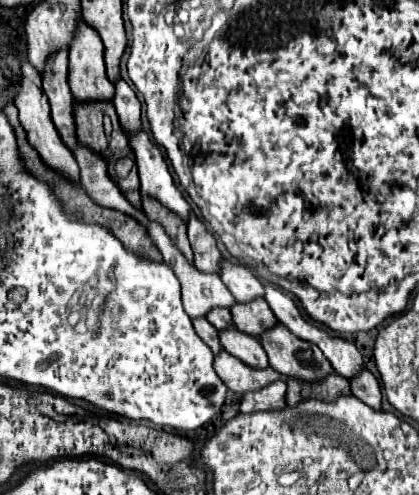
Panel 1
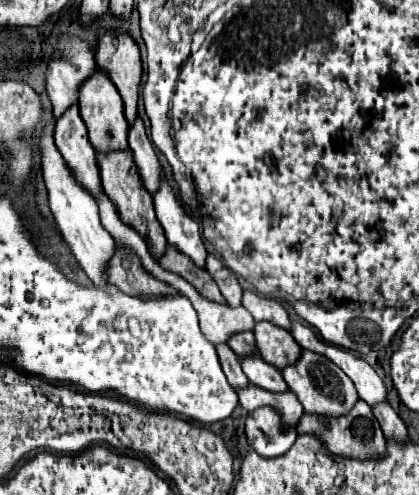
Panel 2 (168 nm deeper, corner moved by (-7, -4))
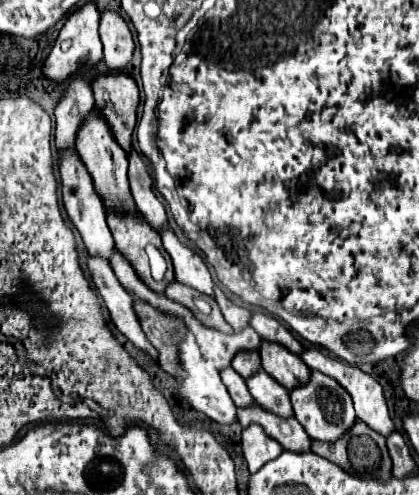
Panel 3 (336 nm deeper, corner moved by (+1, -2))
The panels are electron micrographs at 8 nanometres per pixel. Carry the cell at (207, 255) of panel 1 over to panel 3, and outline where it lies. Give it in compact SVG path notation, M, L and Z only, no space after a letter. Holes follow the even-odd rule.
M214 288L214 290L216 290L216 302L218 302L218 306L220 306L226 322L228 322L234 330L242 332L242 330L248 326L248 322L250 322L250 312L248 312L246 308L242 308L242 306L232 304L232 302L222 294L222 290L218 290L218 288Z

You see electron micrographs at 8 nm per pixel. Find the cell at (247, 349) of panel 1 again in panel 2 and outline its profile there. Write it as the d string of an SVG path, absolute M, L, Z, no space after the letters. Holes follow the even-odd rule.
M260 354L240 356L240 364L252 384L256 384L260 388L268 388L272 392L284 392L284 388L288 388L280 370L274 368L272 364L268 364Z

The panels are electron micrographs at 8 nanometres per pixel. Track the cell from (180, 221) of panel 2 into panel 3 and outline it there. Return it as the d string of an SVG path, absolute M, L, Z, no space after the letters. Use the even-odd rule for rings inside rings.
M166 230L162 234L162 242L164 242L164 248L174 262L176 280L184 286L192 286L200 294L214 298L212 276L210 276L204 260L196 254L196 250L190 248L188 244L182 244L172 230Z

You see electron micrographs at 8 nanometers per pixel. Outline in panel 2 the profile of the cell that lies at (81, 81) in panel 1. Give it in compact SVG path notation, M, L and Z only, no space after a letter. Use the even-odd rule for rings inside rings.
M96 68L96 72L80 84L78 96L80 96L78 98L80 116L88 128L92 146L94 148L126 148L128 146L128 140L126 140L128 120L124 116L124 104L120 100L118 90L112 84L112 80L104 72L100 72L100 68Z

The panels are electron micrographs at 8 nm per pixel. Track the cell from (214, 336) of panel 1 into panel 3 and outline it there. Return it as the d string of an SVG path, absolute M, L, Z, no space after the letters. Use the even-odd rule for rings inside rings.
M228 368L228 370L222 370L220 376L222 376L222 382L224 382L224 386L228 388L228 392L230 392L230 396L232 396L232 400L234 400L236 406L244 408L244 406L252 406L252 404L254 404L254 398L250 396L244 378L240 378L240 376L238 376L236 372L232 372L230 368Z

